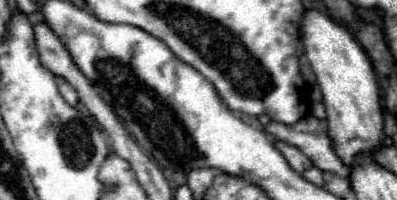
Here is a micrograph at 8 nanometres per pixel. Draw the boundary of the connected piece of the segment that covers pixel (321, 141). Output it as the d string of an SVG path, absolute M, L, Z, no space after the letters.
M304 117L294 125L270 123L264 127L266 133L274 135L280 141L286 141L298 147L318 169L336 173L340 177L348 177L350 167L340 161L340 157L332 149L332 141L328 137L328 125L316 117Z

